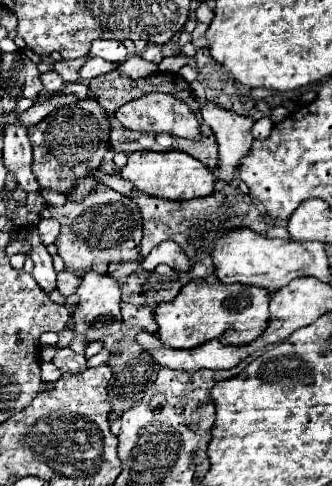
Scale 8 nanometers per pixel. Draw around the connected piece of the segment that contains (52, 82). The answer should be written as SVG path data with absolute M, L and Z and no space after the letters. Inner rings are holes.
M54 71L42 73L42 75L40 75L40 81L42 81L46 93L56 93L56 91L60 91L62 85L64 85L64 81L62 81L62 79L58 77L58 73L54 73Z

